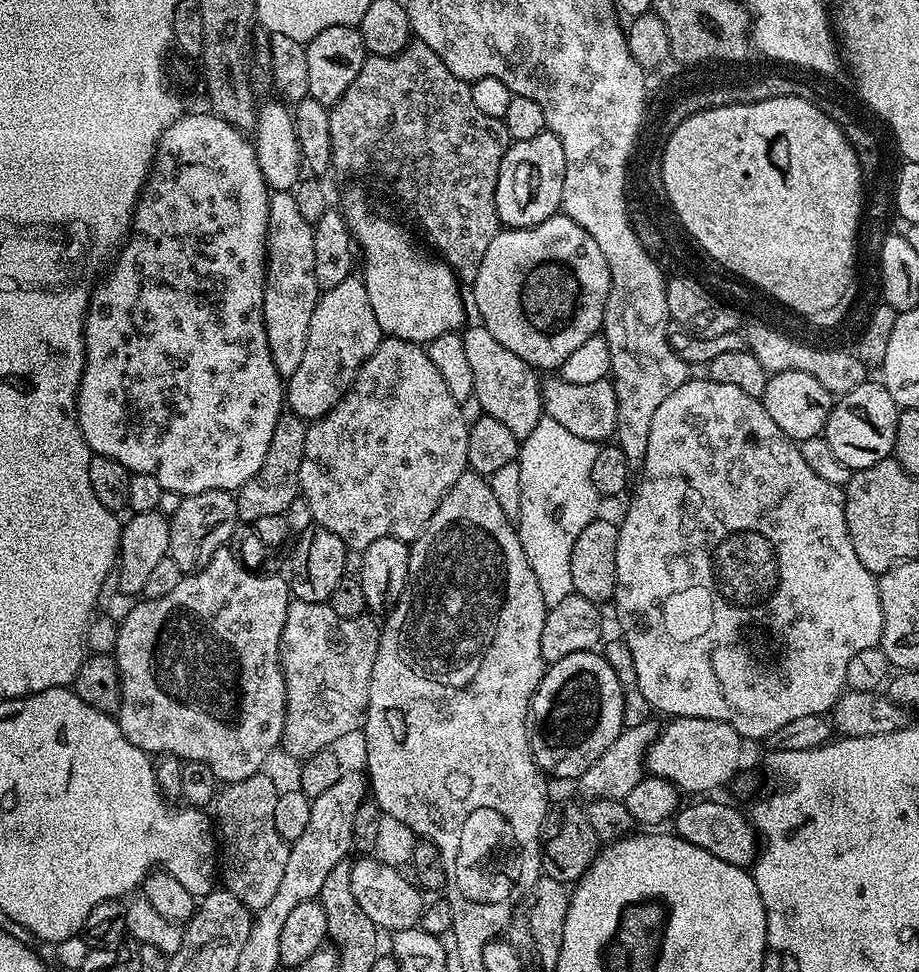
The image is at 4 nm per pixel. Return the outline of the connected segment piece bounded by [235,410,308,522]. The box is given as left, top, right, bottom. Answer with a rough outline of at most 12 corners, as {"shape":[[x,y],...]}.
{"shape":[[281,411],[258,474],[235,493],[241,521],[280,518],[300,495],[308,424]]}

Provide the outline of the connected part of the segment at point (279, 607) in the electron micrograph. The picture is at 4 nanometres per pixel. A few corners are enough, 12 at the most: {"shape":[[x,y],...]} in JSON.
{"shape":[[231,547],[119,621],[122,734],[233,784],[284,738],[290,593]]}

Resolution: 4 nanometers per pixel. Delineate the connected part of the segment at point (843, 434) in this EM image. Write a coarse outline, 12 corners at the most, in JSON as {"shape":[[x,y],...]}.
{"shape":[[883,383],[833,403],[824,441],[850,469],[889,459],[901,409]]}

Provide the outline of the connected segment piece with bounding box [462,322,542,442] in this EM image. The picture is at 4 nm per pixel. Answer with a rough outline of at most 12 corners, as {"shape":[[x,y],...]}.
{"shape":[[479,322],[463,329],[474,400],[523,442],[540,424],[537,369]]}

